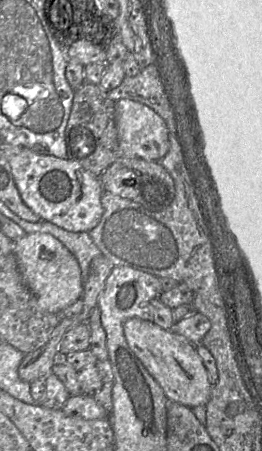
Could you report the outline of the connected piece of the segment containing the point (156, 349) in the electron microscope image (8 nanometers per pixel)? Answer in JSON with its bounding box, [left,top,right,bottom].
[123,318,213,408]

